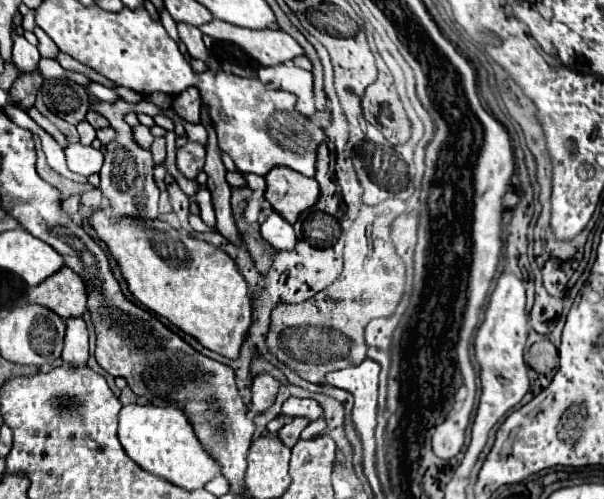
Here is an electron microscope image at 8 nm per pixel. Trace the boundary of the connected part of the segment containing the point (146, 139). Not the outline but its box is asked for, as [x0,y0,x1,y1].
[133,124,153,148]

